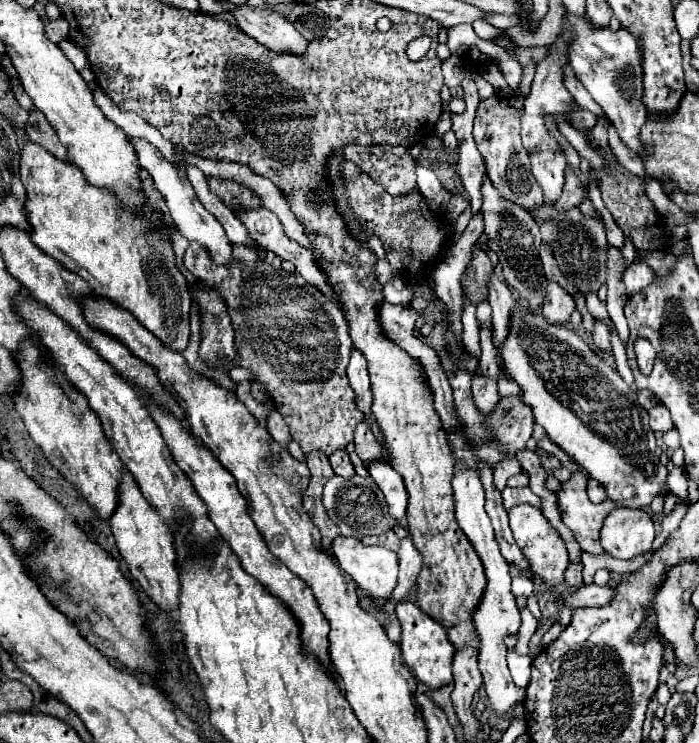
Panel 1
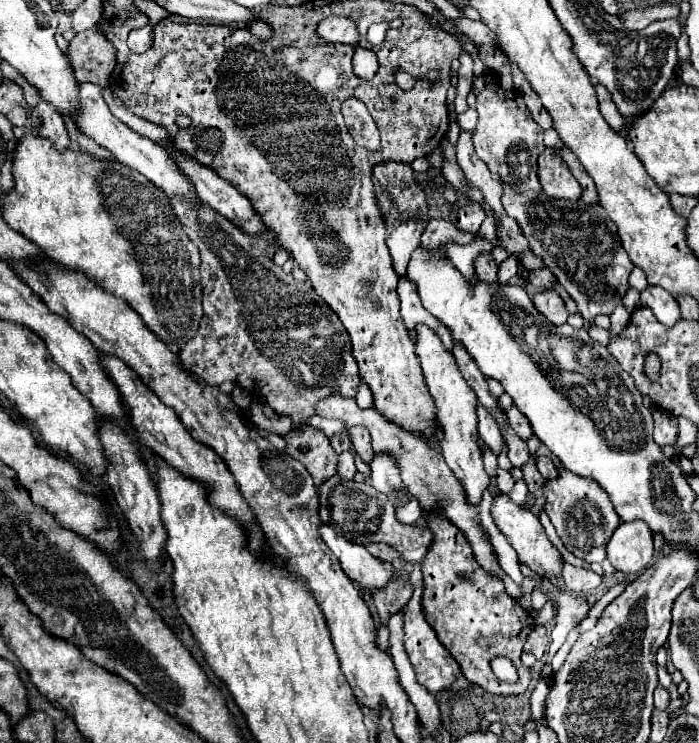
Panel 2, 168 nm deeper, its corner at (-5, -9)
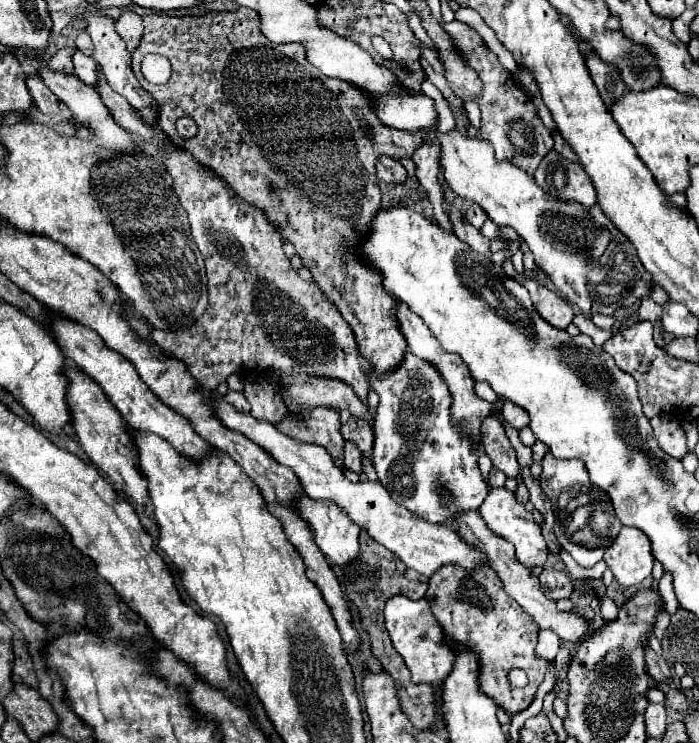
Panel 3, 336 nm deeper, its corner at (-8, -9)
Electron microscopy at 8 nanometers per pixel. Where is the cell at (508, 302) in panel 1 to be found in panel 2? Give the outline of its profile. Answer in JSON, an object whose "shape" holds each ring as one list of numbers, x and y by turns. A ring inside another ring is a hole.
{"shape":[[482,251,476,259,474,259,474,269,478,273,478,277,482,277,482,281,498,281,498,267,492,261,492,253,490,251]]}

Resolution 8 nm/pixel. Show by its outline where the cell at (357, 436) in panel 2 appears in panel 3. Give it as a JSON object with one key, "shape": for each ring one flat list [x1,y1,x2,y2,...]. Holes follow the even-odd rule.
{"shape":[[351,417,343,427,341,427,341,433,347,441,353,441,357,443,357,447,361,449,363,455,371,455,371,449,373,449,373,429,363,421,363,419,357,419,357,417]]}

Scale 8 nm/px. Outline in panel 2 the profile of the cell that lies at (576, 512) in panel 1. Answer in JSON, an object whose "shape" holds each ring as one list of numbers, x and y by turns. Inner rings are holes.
{"shape":[[564,467,558,469,556,479,544,481,542,489,544,489,544,497,546,497,544,511,548,513,552,525,556,527,556,533,562,539,564,547,574,557,580,557,580,559,588,559,598,549,604,549,604,553,606,553,606,543,610,541,614,529,620,525,620,519,614,513,614,507,610,505,610,499,606,497,606,491,594,479,580,477,576,473,570,473],[588,503,594,503,600,509,600,523,592,523,590,515,586,513]]}

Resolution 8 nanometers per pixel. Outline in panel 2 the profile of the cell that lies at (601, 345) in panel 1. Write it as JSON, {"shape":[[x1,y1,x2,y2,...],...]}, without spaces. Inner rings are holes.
{"shape":[[508,183,502,189,506,215,518,221,532,253,546,263,558,283,570,293,578,305,578,313,590,323,598,313,612,313,630,289,628,277,634,265,622,249,616,225,606,211,598,203,586,205,584,201,552,199,542,191,516,193]]}

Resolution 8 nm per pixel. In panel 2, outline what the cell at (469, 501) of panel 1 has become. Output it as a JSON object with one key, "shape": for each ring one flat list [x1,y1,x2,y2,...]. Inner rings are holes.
{"shape":[[416,325,414,331,416,331,414,353,422,365,422,375,428,385,428,391,434,397,436,417,438,417,438,425,442,429,442,441,440,441,442,455,446,459,446,465,450,465,450,469,458,477,458,481,462,481,470,501,474,501,474,505,478,505,482,499,482,491,490,485,490,477,484,469,482,447,478,445,478,429,476,429,478,401,476,401,476,395,464,381,452,351,442,345,440,337,428,325]]}

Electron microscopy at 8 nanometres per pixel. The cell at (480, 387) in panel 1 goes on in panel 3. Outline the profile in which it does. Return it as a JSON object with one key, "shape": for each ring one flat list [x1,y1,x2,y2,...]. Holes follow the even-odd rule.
{"shape":[[489,415,483,425,481,425,481,439,485,445,485,453,491,457,493,467,503,471,507,477,517,477,519,475,519,465,515,457,515,449,511,447,505,429,501,423]]}

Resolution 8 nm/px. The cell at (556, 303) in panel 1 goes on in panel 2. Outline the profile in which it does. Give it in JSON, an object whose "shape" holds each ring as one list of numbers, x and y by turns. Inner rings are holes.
{"shape":[[540,291,532,297,534,307,552,323,552,325,564,325,568,319,568,311,564,307,562,297,556,291]]}

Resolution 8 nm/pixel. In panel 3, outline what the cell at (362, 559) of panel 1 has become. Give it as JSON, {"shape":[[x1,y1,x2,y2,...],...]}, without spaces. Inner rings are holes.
{"shape":[[299,499,297,509,313,529,317,547,339,567,345,569,359,557,359,527,329,501]]}

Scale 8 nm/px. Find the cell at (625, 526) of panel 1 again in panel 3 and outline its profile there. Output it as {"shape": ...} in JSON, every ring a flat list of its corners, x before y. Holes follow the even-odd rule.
{"shape":[[621,527,621,533,607,549,603,559,613,571,615,579,625,587,641,583,651,575,653,569,649,537,633,527]]}

